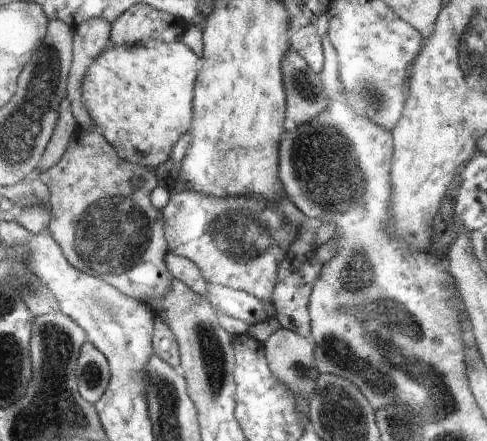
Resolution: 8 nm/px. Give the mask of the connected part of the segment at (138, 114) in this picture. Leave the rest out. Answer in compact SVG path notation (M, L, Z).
M148 39L136 45L112 45L89 66L82 83L82 100L100 133L122 160L156 168L166 162L172 146L186 134L192 122L192 90L198 74L198 58L181 40L173 43Z

